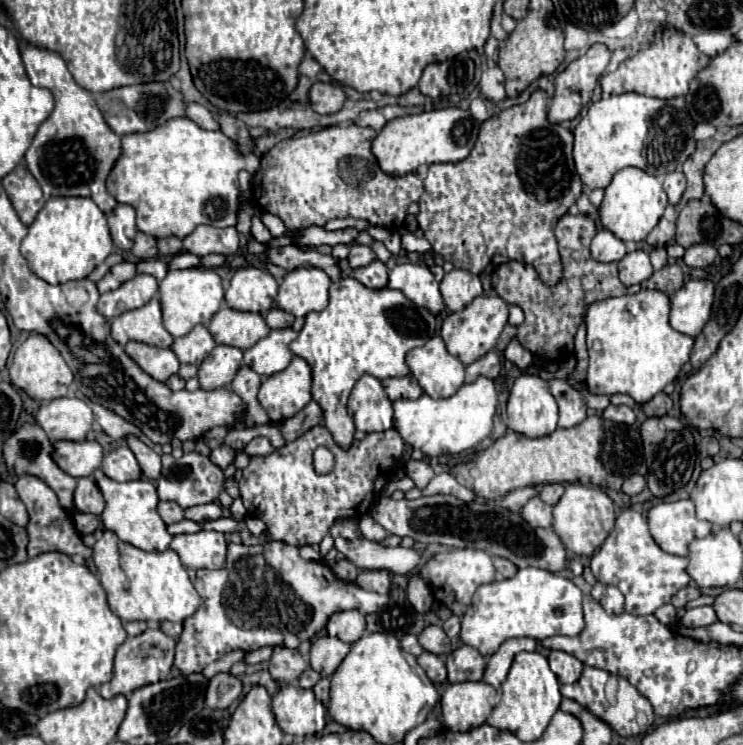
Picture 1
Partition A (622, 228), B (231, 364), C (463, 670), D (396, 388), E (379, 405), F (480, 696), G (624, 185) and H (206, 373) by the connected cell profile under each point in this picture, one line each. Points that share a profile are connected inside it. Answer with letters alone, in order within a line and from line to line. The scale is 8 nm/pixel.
A G
B H
C
D
E
F

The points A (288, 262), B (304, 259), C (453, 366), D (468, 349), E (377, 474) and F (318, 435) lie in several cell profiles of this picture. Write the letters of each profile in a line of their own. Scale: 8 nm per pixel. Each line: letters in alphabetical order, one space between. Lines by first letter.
A B
C
D
E F

